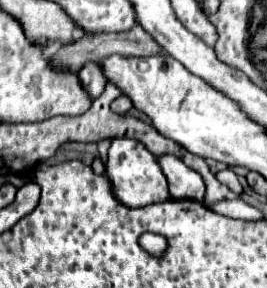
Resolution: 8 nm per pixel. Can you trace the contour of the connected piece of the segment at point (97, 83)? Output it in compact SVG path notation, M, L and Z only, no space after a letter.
M88 61L88 65L84 65L84 67L80 69L78 77L80 77L84 89L86 89L92 97L100 95L102 89L104 89L104 85L106 85L106 77L104 77L98 61Z

